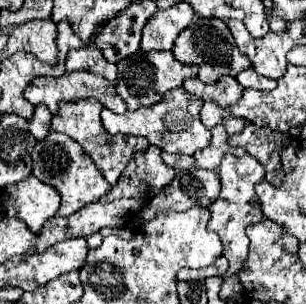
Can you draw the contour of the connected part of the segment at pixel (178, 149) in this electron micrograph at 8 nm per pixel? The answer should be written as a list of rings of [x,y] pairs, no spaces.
[[[176,88],[172,92],[166,92],[162,102],[158,102],[150,108],[136,110],[136,112],[126,112],[122,116],[118,116],[118,114],[104,108],[102,110],[102,124],[104,124],[106,132],[110,132],[110,134],[142,136],[150,144],[156,144],[158,148],[162,148],[164,152],[190,154],[192,156],[194,152],[202,150],[210,142],[210,130],[206,130],[200,122],[202,104],[204,102],[200,98],[188,94],[184,88]]]

